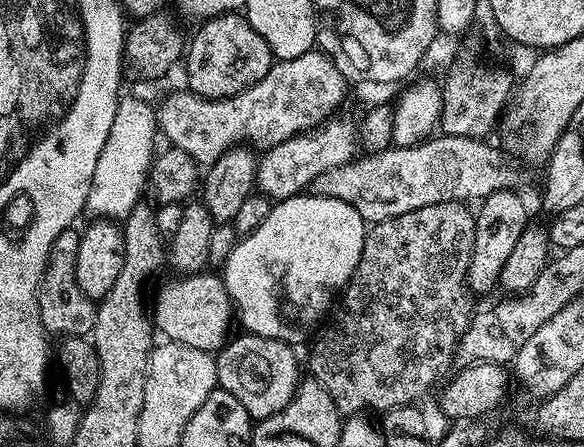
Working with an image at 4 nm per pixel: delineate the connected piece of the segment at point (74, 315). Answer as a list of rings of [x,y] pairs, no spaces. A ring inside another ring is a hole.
[[[77,229],[64,231],[59,233],[59,237],[55,237],[55,245],[51,245],[45,272],[37,286],[39,317],[50,336],[85,337],[92,332],[95,325],[97,309],[94,300],[88,299],[83,289],[79,289],[79,281],[75,277],[75,261],[79,261],[80,240],[81,231]]]

